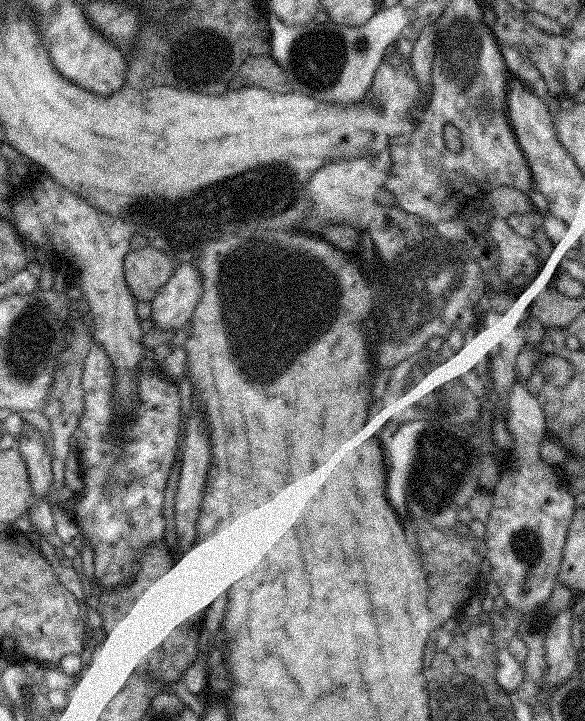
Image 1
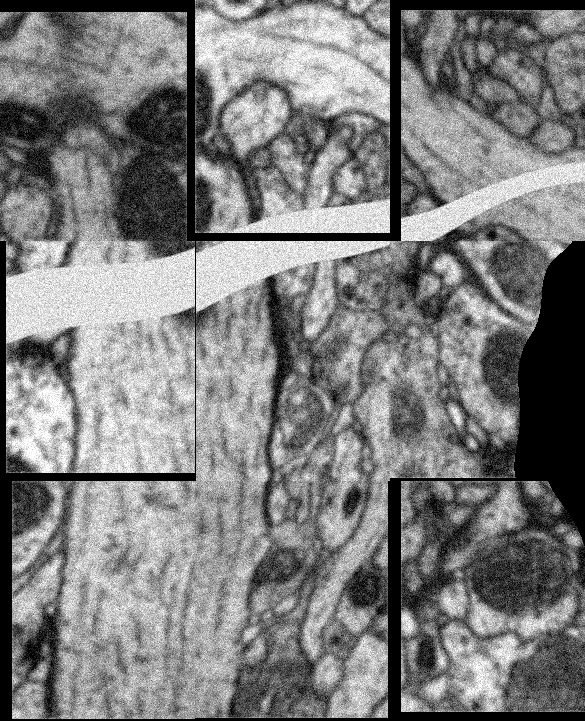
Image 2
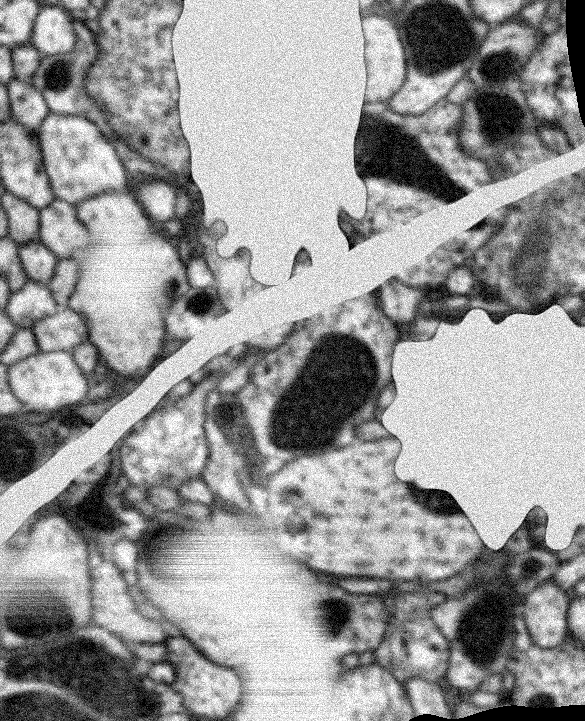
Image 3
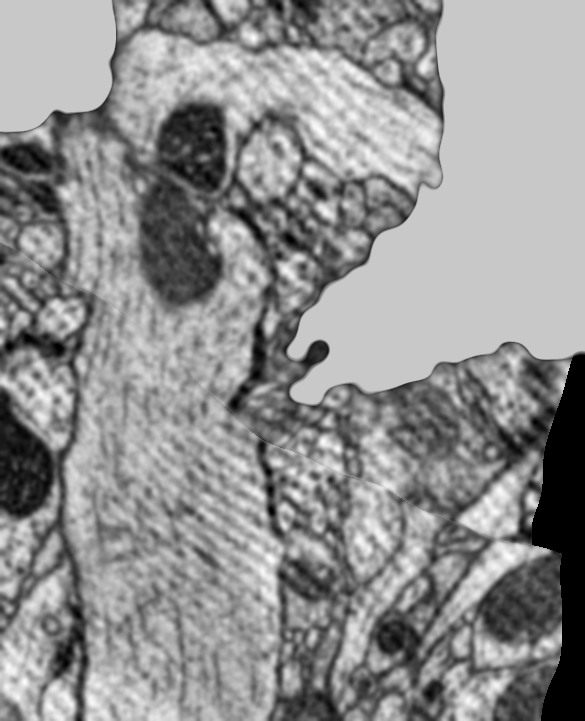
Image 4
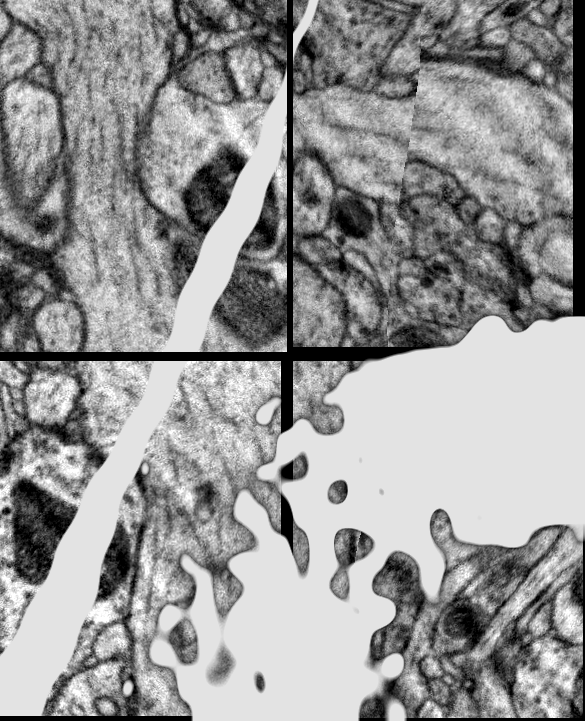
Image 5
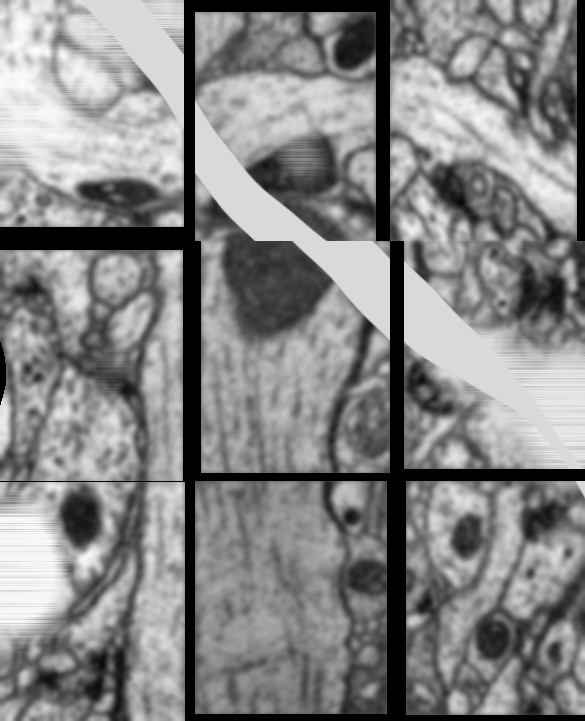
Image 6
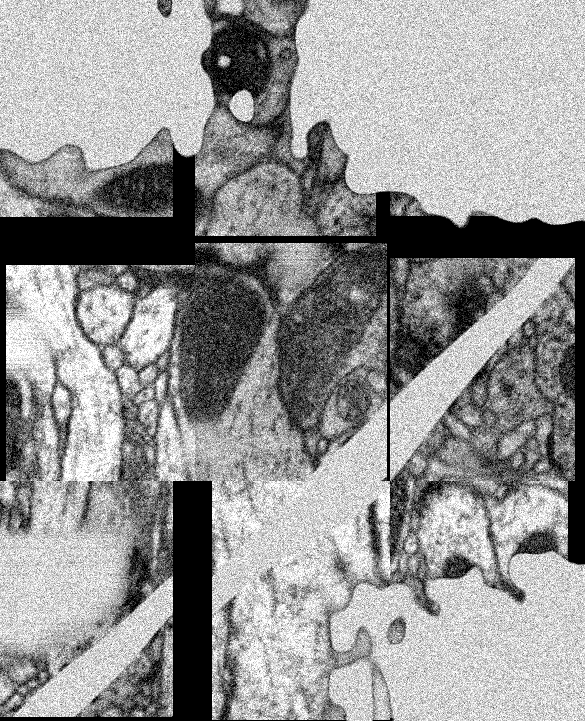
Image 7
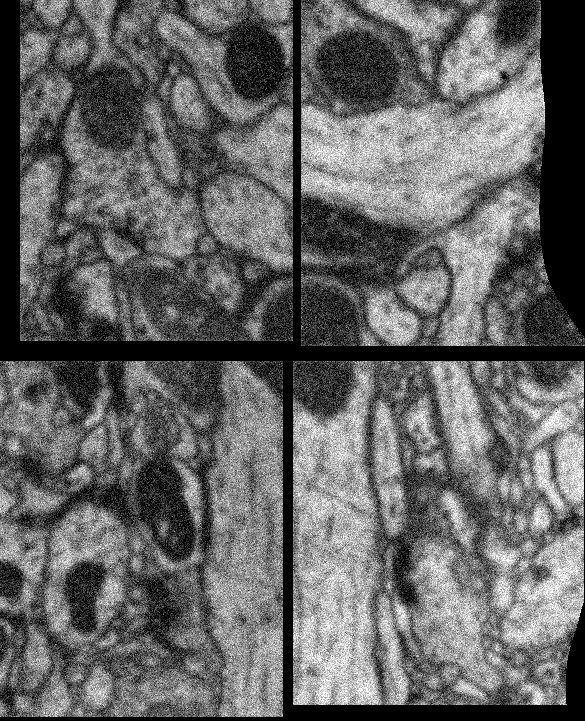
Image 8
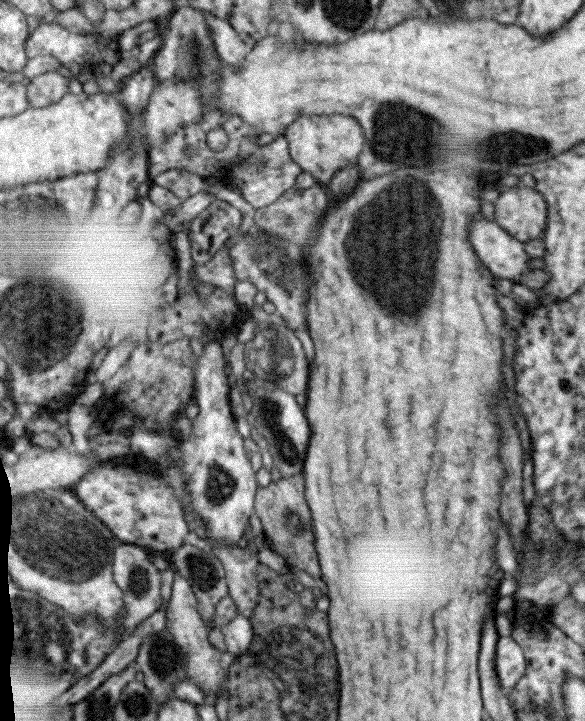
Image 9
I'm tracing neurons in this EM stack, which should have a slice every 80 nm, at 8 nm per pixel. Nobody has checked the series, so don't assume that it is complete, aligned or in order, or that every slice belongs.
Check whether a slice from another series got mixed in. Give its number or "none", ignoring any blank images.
3

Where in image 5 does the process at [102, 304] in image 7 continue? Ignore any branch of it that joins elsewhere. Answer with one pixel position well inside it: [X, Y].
[58, 327]

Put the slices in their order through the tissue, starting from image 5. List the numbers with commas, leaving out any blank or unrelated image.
5, 4, 2, 6, 9, 1, 8, 7

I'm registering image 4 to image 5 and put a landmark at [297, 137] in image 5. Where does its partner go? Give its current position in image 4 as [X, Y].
[274, 84]

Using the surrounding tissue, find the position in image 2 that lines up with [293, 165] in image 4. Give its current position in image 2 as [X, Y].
[283, 109]

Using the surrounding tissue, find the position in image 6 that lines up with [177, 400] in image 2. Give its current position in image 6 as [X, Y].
[243, 385]

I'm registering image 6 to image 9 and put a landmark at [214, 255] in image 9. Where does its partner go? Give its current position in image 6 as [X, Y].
[497, 304]

